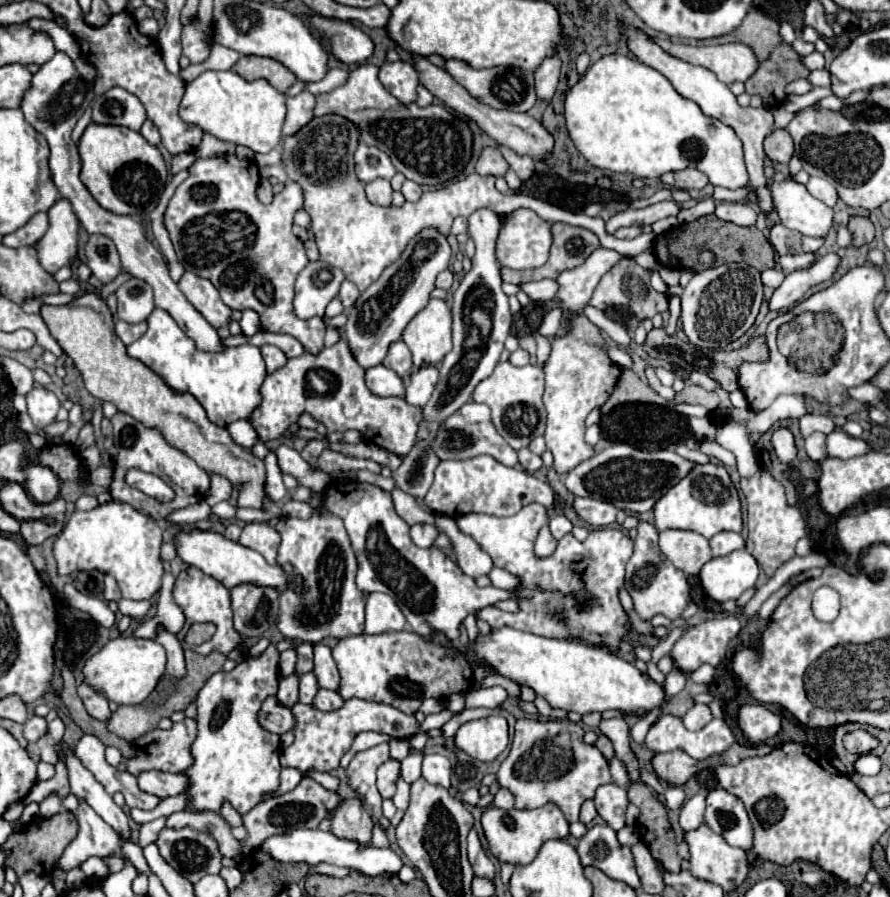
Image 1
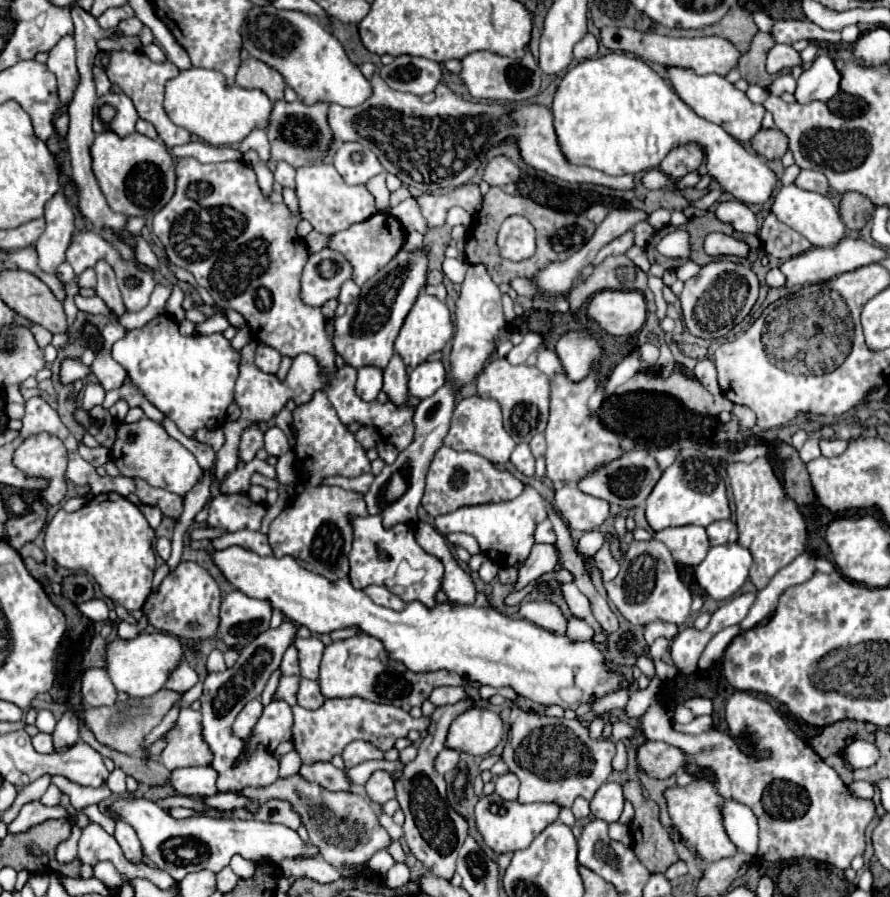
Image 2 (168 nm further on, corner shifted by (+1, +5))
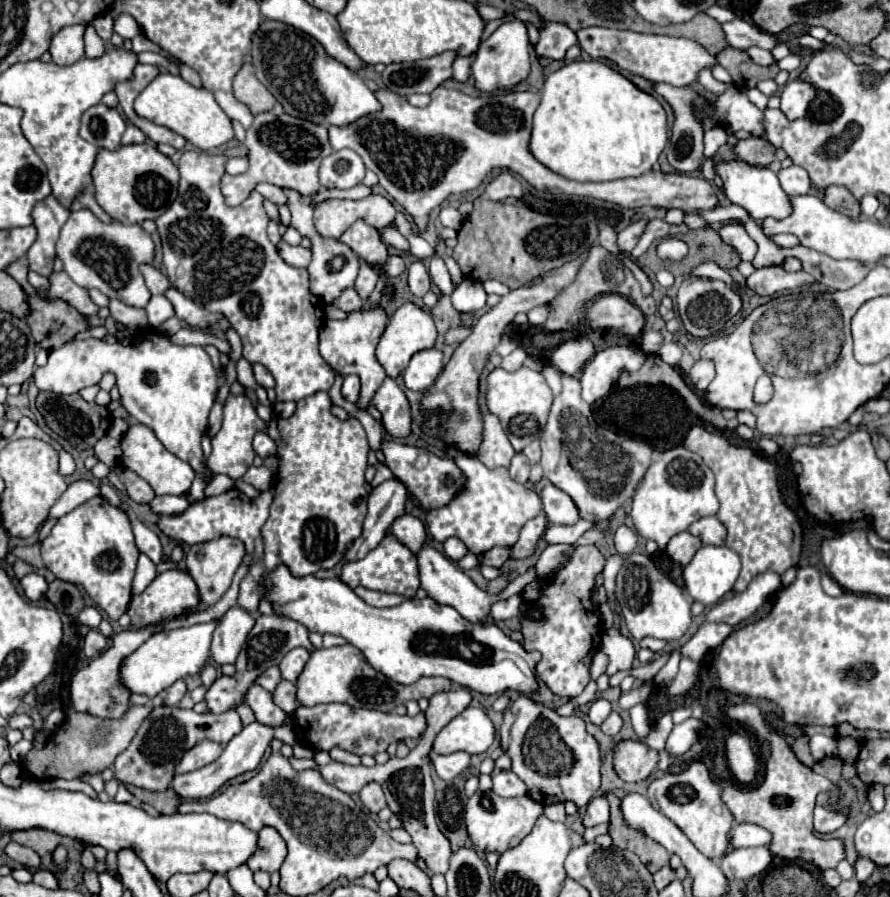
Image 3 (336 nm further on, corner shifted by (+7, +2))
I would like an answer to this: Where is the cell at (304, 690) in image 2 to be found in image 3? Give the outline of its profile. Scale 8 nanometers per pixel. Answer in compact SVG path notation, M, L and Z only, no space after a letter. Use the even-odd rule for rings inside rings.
M280 681L280 685L274 691L274 701L280 709L284 709L288 715L292 715L298 709L296 701L296 683L292 681Z

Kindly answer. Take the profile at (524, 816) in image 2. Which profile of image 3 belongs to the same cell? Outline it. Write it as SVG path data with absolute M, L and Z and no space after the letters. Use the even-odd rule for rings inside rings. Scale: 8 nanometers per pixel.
M476 791L466 805L466 827L472 843L482 851L496 851L504 853L516 845L534 829L538 817L544 813L544 807L536 801L532 801L528 795L516 797L516 799L504 799L498 797L492 791Z

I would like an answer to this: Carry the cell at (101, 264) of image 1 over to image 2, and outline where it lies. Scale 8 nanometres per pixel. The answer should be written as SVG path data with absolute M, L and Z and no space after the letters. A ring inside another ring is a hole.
M104 260L96 264L96 274L98 274L98 286L96 286L96 294L106 302L106 306L122 316L126 312L126 306L122 302L122 296L120 296L120 290L116 286L116 278L114 278L114 270L110 268L110 264L106 264Z

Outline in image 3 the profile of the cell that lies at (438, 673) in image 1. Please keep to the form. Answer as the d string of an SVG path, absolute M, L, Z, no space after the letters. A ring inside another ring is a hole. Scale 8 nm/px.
M354 645L330 647L330 649L316 649L310 655L304 671L300 673L298 681L298 703L306 707L314 707L320 703L348 703L352 707L376 709L376 711L394 711L398 705L406 705L412 699L426 697L430 699L434 693L450 691L450 681L446 677L420 677L420 681L412 685L400 685L384 677L376 671L366 657Z

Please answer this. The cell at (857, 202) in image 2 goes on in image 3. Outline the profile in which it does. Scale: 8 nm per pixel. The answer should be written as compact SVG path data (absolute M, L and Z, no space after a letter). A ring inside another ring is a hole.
M836 185L828 187L826 195L824 195L824 203L830 209L834 209L834 211L850 217L850 219L860 217L860 201L856 201L852 197L852 193L848 193L848 189L844 189L844 187L836 187Z

